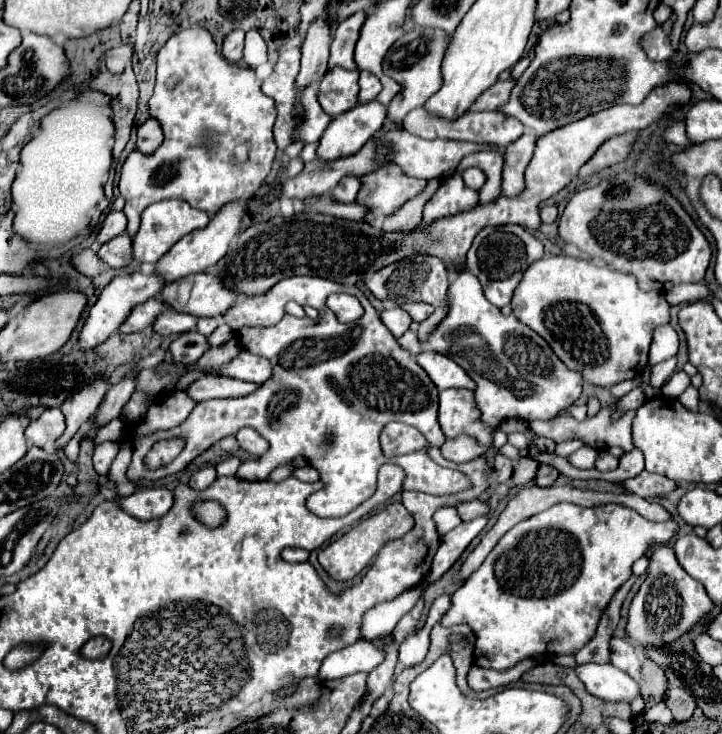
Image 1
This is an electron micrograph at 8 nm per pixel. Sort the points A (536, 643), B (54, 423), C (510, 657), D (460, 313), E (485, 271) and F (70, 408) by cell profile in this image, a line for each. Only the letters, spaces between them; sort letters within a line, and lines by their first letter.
A C
B
D
E
F

